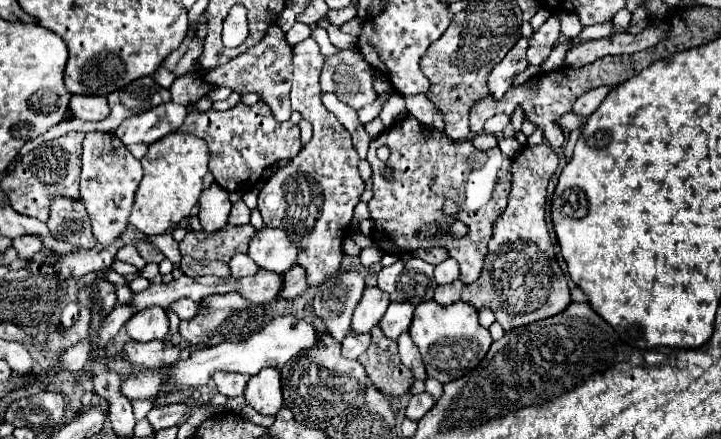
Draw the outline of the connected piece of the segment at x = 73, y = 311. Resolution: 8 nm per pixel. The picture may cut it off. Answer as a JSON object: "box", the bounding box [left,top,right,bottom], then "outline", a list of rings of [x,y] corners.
{"box":[60,303,79,328],"outline":[[[69,303],[67,307],[63,308],[63,311],[60,316],[60,324],[64,328],[71,327],[79,315],[79,305],[77,303]]]}

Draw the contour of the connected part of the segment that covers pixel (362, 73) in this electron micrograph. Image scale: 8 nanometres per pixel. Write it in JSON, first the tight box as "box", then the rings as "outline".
{"box":[321,49,377,111],"outline":[[[345,49],[325,59],[321,69],[321,89],[337,95],[351,109],[359,111],[363,105],[377,99],[371,73],[373,69],[361,59],[357,49]]]}

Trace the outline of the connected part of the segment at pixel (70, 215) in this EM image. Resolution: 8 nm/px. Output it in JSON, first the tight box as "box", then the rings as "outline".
{"box":[47,197,95,249],"outline":[[[53,197],[49,207],[47,227],[57,239],[65,239],[79,249],[95,247],[95,239],[91,233],[89,215],[81,201],[73,201],[67,197]]]}

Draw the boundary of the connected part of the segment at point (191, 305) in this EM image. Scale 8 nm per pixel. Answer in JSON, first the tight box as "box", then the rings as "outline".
{"box":[171,299,201,319],"outline":[[[179,299],[177,303],[171,305],[171,309],[179,315],[179,319],[193,319],[201,311],[201,303],[195,303],[193,299]]]}

